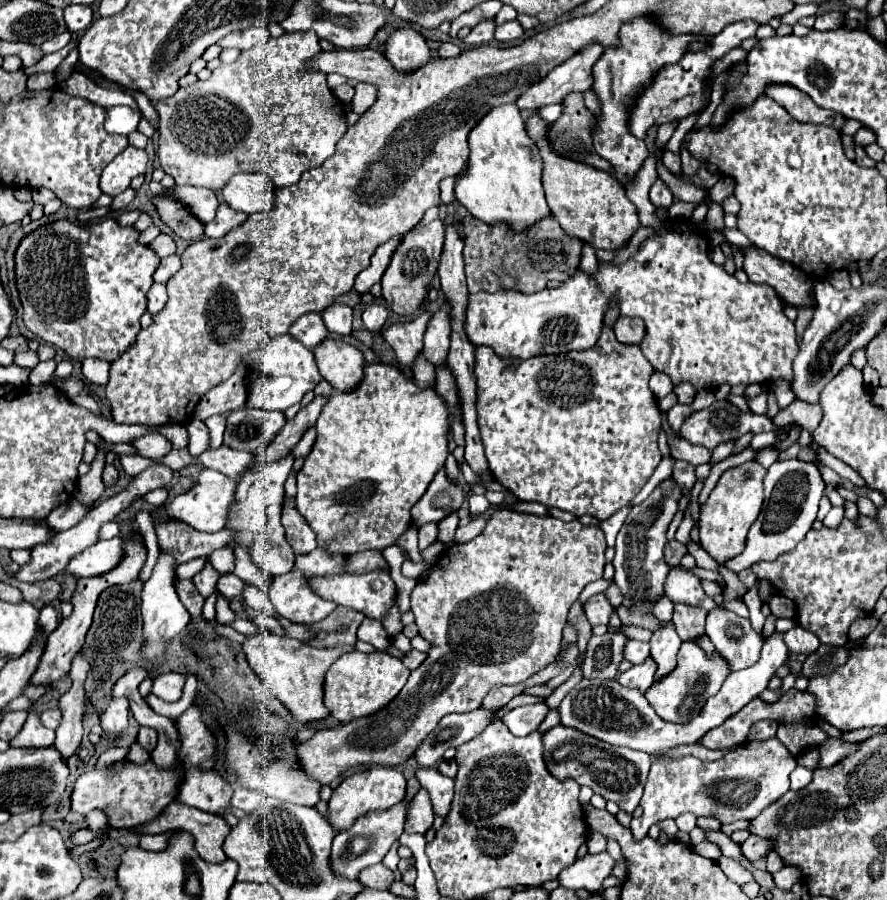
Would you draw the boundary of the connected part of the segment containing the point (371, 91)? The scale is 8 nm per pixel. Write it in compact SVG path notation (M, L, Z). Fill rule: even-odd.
M357 84L355 96L351 100L351 112L355 112L355 114L367 112L375 104L375 98L377 98L377 92L371 84Z

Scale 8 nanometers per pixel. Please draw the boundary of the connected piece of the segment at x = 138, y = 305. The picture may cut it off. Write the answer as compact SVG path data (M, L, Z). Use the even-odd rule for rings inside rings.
M67 218L39 226L21 238L15 250L15 280L23 304L23 324L41 340L61 348L71 360L101 358L117 360L135 342L141 330L139 318L145 314L147 292L153 284L153 272L159 266L159 256L149 244L139 242L135 226L119 226L115 218L105 218L99 224L83 226Z

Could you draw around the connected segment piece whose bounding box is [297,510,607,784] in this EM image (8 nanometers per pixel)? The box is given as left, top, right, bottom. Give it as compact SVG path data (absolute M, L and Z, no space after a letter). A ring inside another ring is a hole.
M515 510L493 512L479 536L449 546L411 592L411 610L419 634L431 642L427 660L411 672L399 696L377 714L319 730L311 740L303 742L297 748L303 770L311 772L321 784L331 784L337 776L355 766L403 764L445 714L471 712L481 706L481 700L491 688L521 684L549 666L559 654L561 632L571 604L589 582L603 576L605 548L605 534L599 526L583 526L577 520L563 522L553 516L535 516Z

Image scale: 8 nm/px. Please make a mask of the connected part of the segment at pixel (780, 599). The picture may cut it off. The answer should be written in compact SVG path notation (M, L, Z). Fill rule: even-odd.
M774 594L768 605L771 613L779 618L791 618L796 615L795 603L780 594Z

